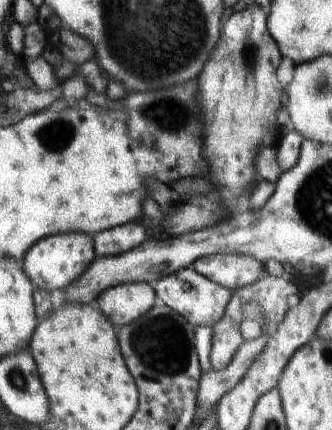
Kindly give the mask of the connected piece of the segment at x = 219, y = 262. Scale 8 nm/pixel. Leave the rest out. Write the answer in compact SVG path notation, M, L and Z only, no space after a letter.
M240 253L205 256L195 260L190 267L229 291L251 285L265 274L262 262Z

